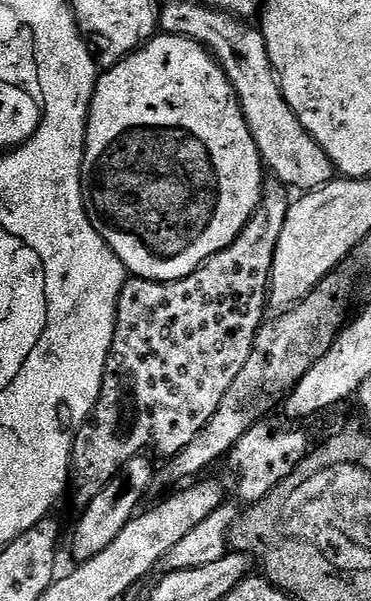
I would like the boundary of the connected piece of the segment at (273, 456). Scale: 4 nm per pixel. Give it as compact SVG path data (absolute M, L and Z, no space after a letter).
M270 422L253 424L234 447L232 459L242 467L242 496L247 505L263 500L269 492L273 492L275 486L290 476L310 452L312 442L298 429L301 427L286 427L290 428L277 432Z

